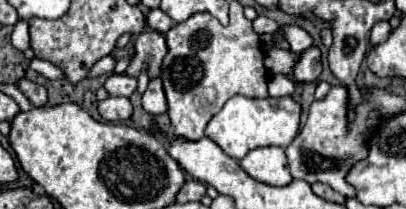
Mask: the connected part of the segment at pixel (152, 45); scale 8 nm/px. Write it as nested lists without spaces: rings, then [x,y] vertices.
[[[142,32],[136,38],[136,54],[126,70],[128,76],[138,76],[140,70],[148,70],[150,78],[156,78],[160,74],[160,66],[162,66],[162,58],[166,56],[168,48],[166,48],[166,40],[162,34],[158,32]]]

